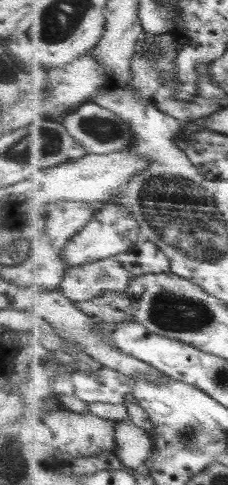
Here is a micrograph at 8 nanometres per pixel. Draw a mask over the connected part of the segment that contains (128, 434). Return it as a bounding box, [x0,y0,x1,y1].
[116,418,154,469]

